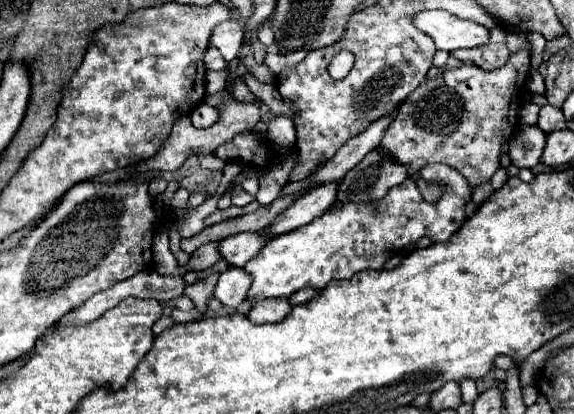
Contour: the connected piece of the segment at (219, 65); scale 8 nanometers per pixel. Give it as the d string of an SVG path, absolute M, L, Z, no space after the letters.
M209 45L209 47L207 47L207 53L205 53L205 65L207 65L207 69L211 69L211 71L225 71L227 61L221 57L221 53L219 53L217 47Z

